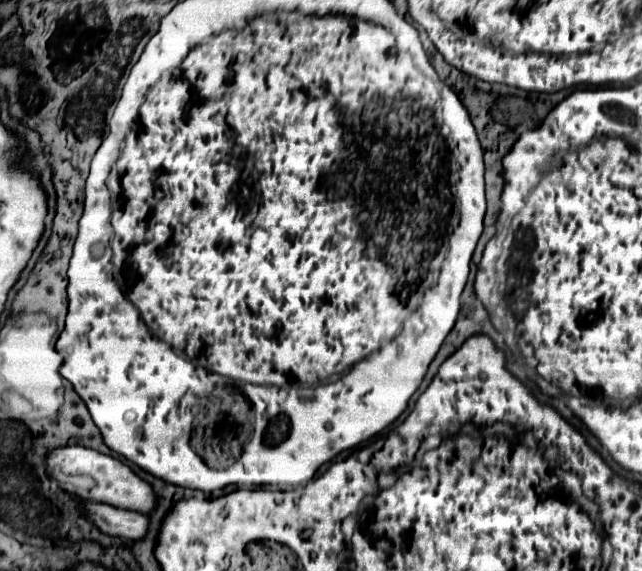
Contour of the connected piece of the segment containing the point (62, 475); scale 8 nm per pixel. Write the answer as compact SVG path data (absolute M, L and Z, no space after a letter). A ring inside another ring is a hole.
M71 445L57 449L47 457L47 473L51 473L51 481L55 481L65 493L71 493L75 497L95 501L95 503L109 503L119 509L149 513L155 507L155 495L149 483L139 479L125 463L119 459L113 459L109 455L103 455L99 451Z

